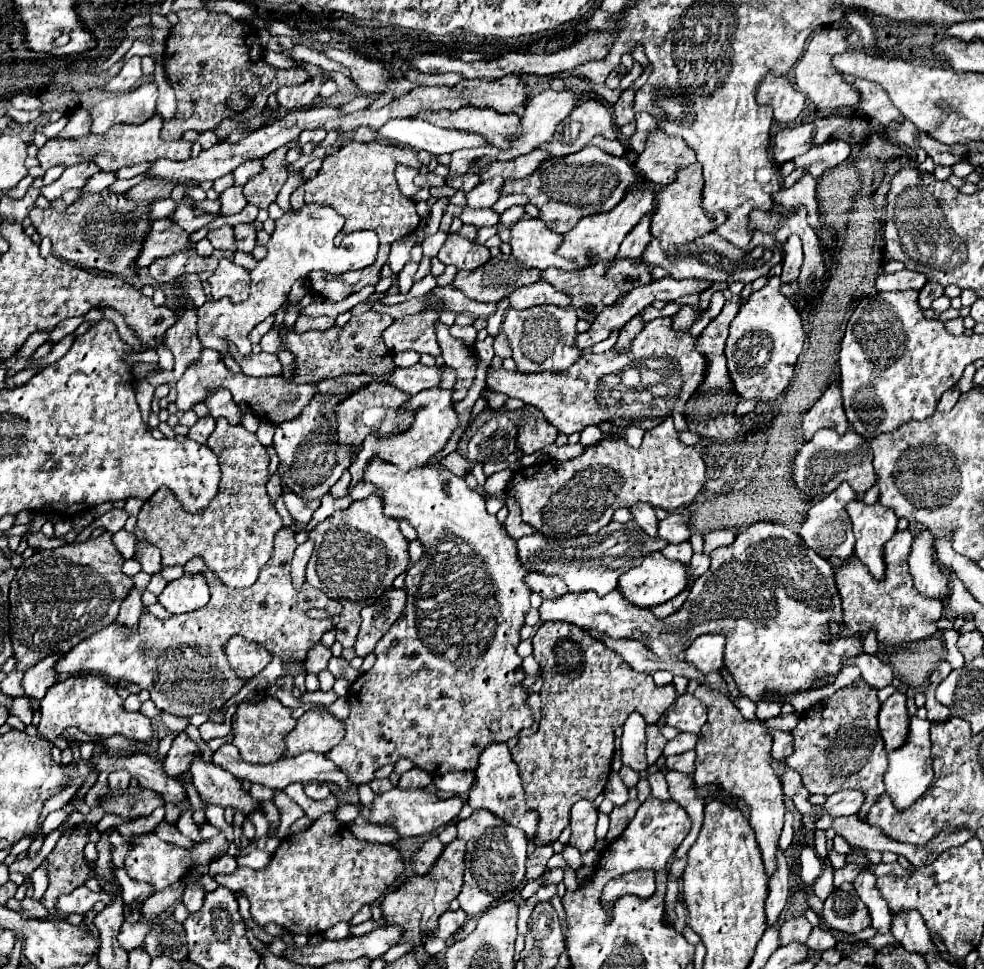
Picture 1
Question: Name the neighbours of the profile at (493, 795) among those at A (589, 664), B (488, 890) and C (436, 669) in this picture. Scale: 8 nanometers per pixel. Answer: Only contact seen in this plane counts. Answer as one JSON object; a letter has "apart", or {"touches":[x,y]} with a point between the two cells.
{"A":{"touches":[524,792]},"B":{"touches":[506,820]},"C":{"touches":[485,747]}}

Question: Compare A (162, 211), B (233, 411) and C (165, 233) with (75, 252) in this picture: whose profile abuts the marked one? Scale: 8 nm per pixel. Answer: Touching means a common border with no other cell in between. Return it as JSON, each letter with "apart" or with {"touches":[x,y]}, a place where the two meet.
{"A":{"touches":[147,213]},"B":"apart","C":{"touches":[141,243]}}

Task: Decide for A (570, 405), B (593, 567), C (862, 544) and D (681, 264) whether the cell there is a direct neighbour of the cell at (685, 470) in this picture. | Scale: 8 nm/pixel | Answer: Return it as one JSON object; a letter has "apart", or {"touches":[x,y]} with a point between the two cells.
{"A":{"touches":[659,422]},"B":{"touches":[572,537]},"C":"apart","D":"apart"}

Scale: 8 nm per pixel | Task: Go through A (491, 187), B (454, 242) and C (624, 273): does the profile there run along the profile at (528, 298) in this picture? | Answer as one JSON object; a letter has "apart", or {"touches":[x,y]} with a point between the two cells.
{"A":"apart","B":"apart","C":{"touches":[558,289]}}

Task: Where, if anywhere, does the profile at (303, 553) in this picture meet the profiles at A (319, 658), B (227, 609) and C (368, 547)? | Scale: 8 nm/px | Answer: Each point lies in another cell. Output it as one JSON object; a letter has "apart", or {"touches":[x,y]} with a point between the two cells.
{"A":"apart","B":{"touches":[290,572]},"C":{"touches":[309,558]}}

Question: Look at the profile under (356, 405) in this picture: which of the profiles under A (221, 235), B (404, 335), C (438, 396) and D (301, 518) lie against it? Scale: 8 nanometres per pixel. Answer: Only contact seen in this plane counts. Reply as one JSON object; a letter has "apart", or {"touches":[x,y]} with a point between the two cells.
{"A":"apart","B":"apart","C":{"touches":[407,413]},"D":"apart"}

